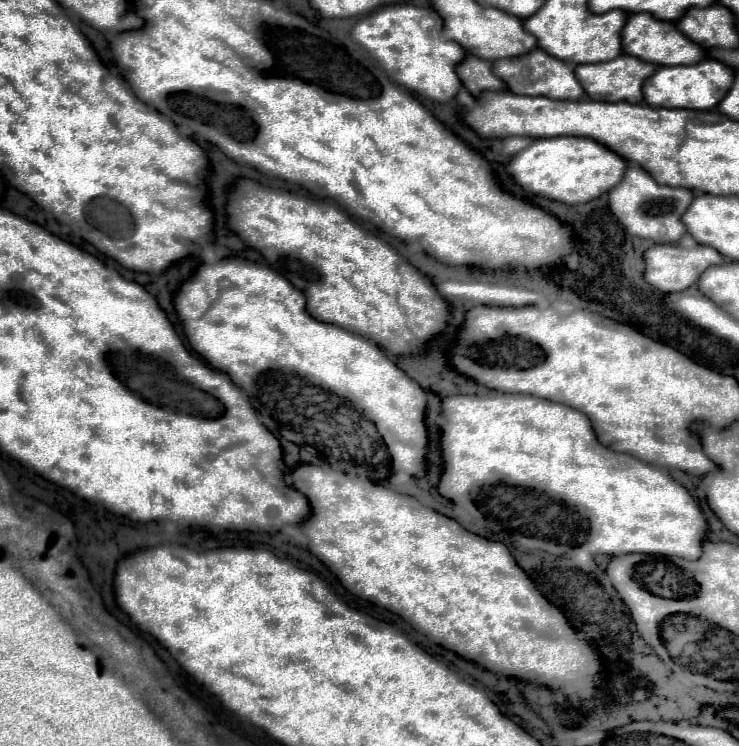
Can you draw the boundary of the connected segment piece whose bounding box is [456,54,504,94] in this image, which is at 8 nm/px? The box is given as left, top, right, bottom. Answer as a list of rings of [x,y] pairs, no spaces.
[[[468,56],[456,66],[456,74],[462,82],[462,86],[472,92],[482,92],[484,88],[492,90],[504,90],[504,84],[492,76],[492,68],[488,68],[486,60],[476,60],[474,56]]]

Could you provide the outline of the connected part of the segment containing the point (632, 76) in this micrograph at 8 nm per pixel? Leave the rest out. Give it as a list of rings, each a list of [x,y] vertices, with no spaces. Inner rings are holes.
[[[618,56],[608,62],[598,62],[598,64],[578,64],[574,68],[574,74],[584,88],[584,94],[590,100],[604,100],[604,102],[630,102],[630,104],[640,104],[642,102],[642,82],[652,76],[654,64],[644,64],[642,60],[632,60],[632,56]]]

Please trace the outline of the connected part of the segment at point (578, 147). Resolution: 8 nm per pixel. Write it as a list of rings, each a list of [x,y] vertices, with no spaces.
[[[558,136],[556,140],[534,140],[526,150],[512,156],[506,164],[506,174],[526,192],[562,204],[582,204],[608,192],[612,184],[624,176],[624,160],[612,156],[608,148],[592,144],[592,140],[572,140],[572,136]]]

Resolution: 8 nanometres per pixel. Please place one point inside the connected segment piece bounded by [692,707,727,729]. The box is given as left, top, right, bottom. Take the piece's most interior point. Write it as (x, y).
(707, 717)

